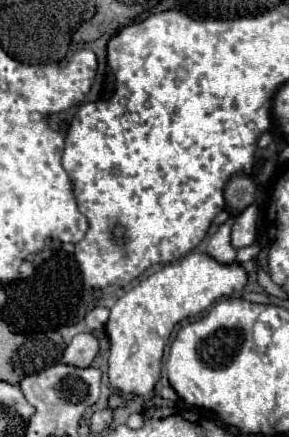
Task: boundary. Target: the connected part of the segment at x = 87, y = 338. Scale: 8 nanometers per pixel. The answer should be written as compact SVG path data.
M78 334L64 350L62 362L76 368L88 368L96 354L98 354L98 340L92 334Z

